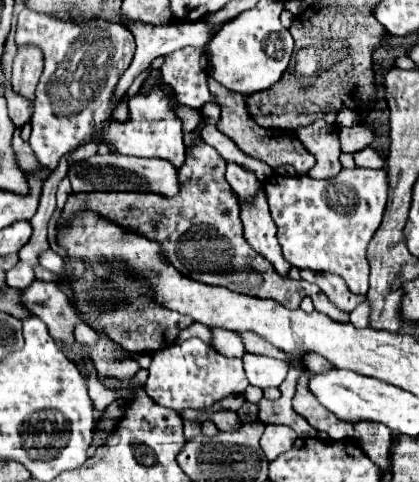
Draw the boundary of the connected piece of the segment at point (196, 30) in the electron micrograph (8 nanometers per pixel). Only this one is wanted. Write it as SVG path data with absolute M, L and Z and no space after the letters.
M121 17L121 21L129 27L131 27L131 33L135 35L135 41L137 41L137 51L135 51L135 57L133 57L133 63L129 65L127 73L123 73L123 77L119 79L117 87L115 87L115 97L113 97L113 103L117 105L119 99L127 93L127 89L131 87L131 83L151 65L151 61L159 55L167 55L171 51L177 51L181 47L187 47L187 45L197 45L197 47L205 47L207 41L209 41L209 33L207 33L207 25L203 25L203 21L195 21L195 23L175 23L173 27L153 27L153 25L131 25L131 21L127 21L125 17Z

